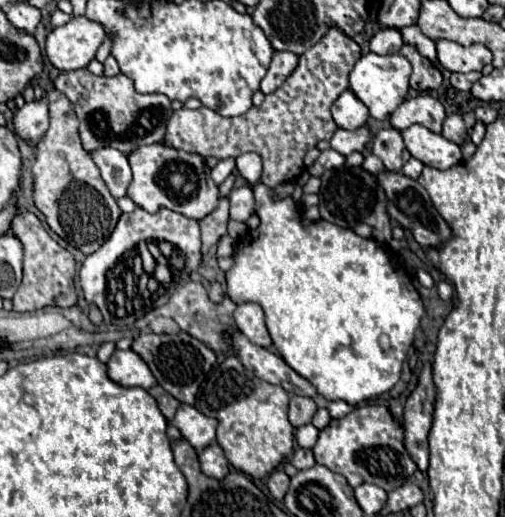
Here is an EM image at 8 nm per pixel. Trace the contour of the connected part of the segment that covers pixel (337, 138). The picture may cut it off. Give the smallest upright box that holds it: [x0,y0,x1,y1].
[330,125,370,155]

